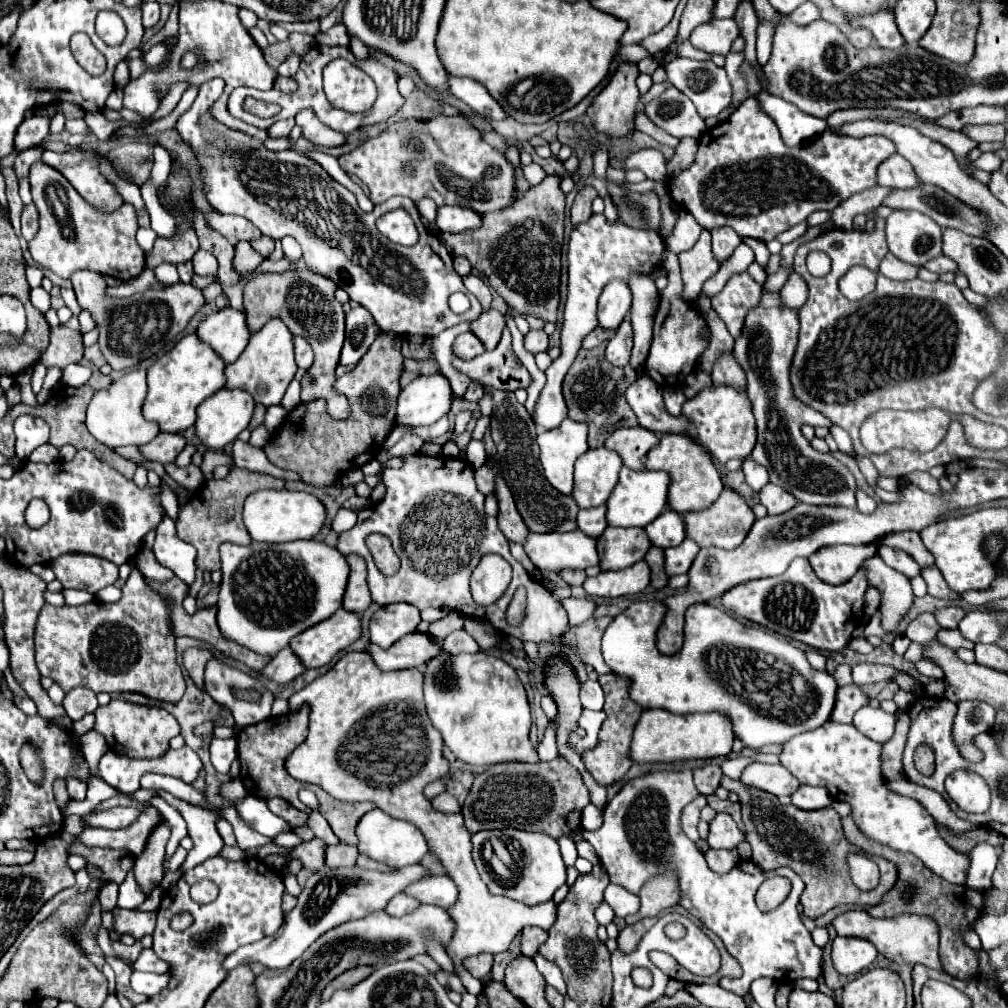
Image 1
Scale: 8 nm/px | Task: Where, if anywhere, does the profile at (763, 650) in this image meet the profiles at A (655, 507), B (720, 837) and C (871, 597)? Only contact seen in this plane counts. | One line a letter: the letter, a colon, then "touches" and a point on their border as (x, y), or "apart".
A: apart
B: apart
C: apart

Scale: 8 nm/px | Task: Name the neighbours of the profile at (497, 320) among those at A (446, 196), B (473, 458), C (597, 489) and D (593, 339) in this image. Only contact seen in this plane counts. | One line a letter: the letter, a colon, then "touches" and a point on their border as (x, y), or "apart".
A: apart
B: apart
C: apart
D: apart

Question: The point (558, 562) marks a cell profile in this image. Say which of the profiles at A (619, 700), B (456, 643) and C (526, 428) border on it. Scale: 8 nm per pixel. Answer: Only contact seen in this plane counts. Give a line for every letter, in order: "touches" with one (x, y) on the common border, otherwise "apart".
A: apart
B: apart
C: touches (553, 531)

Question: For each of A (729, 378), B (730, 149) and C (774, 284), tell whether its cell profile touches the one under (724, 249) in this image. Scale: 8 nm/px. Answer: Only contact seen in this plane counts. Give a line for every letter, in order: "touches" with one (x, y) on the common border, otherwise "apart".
A: apart
B: touches (728, 227)
C: apart

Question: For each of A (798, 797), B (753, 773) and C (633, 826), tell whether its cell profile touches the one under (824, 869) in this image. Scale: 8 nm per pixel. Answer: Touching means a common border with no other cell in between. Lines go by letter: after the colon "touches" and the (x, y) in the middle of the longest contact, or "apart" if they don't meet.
A: touches (815, 809)
B: touches (757, 788)
C: touches (795, 872)

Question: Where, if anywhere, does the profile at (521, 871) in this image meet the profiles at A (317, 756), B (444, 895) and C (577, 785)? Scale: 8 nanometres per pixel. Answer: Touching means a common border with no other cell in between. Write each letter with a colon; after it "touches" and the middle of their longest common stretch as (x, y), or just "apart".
A: touches (488, 888)
B: apart
C: touches (517, 829)

